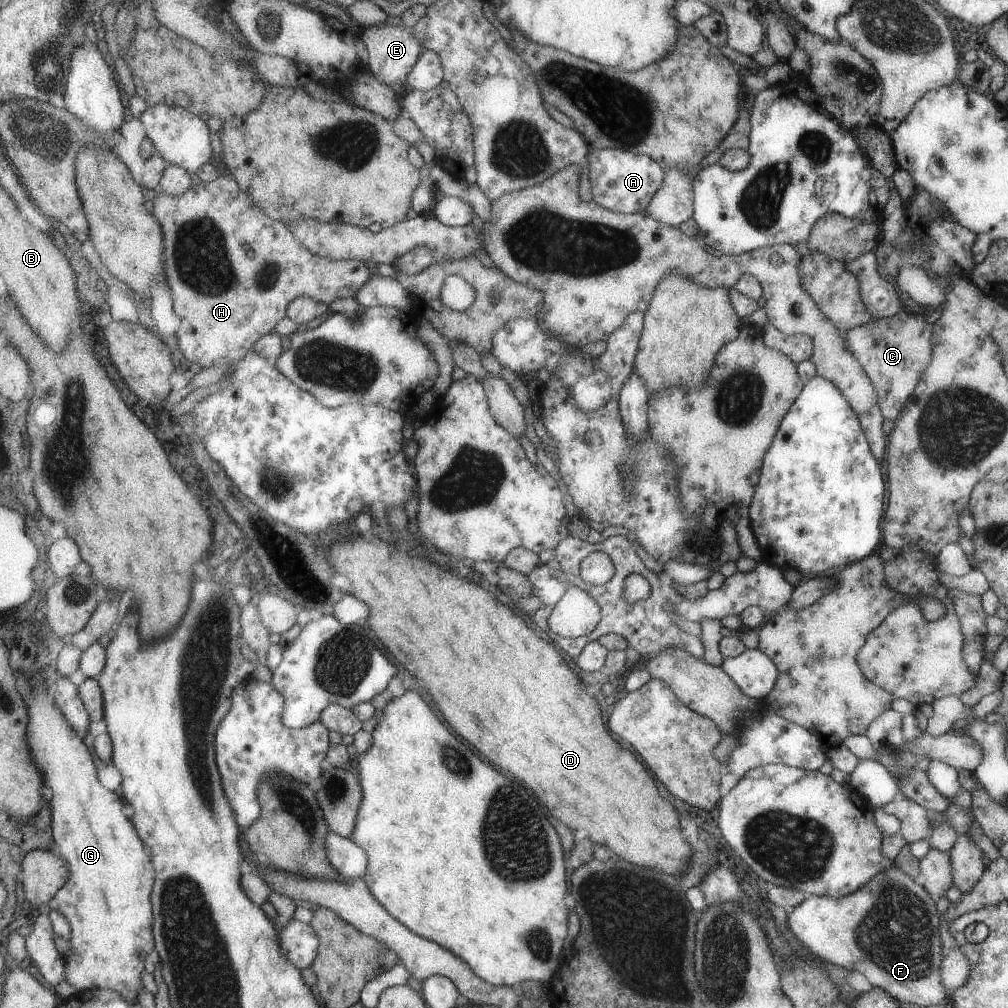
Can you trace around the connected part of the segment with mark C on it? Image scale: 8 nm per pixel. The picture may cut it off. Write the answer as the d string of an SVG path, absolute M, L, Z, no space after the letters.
M898 308L895 314L873 318L842 334L845 338L845 349L855 357L876 390L877 404L883 419L893 423L899 416L923 370L931 361L931 334L931 323L925 322L919 315L905 312L902 308Z

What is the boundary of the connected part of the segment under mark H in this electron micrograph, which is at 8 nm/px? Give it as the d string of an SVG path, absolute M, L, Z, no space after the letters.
M232 174L219 176L217 180L211 182L200 181L197 186L193 186L181 196L168 195L165 192L157 192L153 196L152 213L164 230L164 244L166 245L164 248L164 263L167 267L167 284L170 287L172 298L175 298L173 300L173 310L183 320L183 324L179 328L179 344L181 344L183 354L191 362L197 362L201 366L223 366L223 364L229 365L241 360L249 351L254 350L254 346L261 337L274 332L277 322L281 322L285 316L288 316L289 305L297 297L311 297L322 303L330 303L337 298L355 298L357 290L371 278L371 275L374 275L375 271L367 268L365 261L357 259L333 260L313 254L308 248L304 248L289 226L279 220L271 219L254 205L251 206L248 192L240 186L240 182Z

